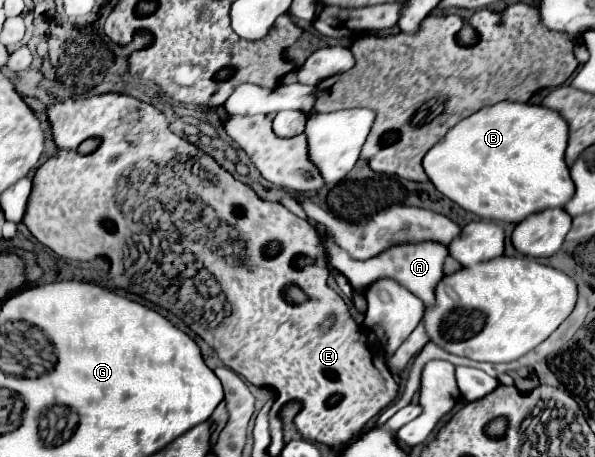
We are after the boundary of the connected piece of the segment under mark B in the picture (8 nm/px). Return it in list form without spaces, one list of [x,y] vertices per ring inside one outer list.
[[[498,102],[456,124],[424,156],[424,170],[432,184],[464,210],[486,220],[518,224],[528,214],[564,206],[574,196],[564,160],[566,146],[568,124],[556,110]]]

